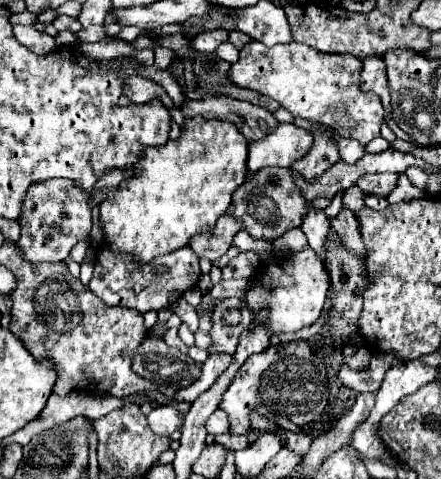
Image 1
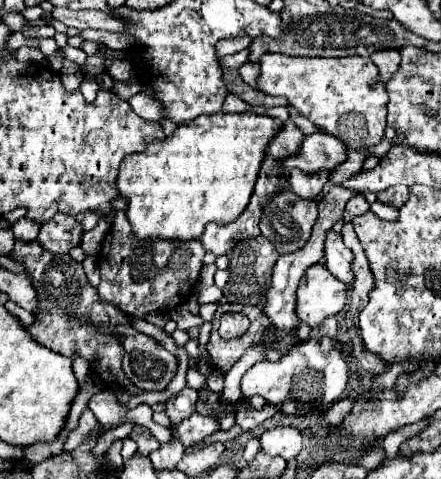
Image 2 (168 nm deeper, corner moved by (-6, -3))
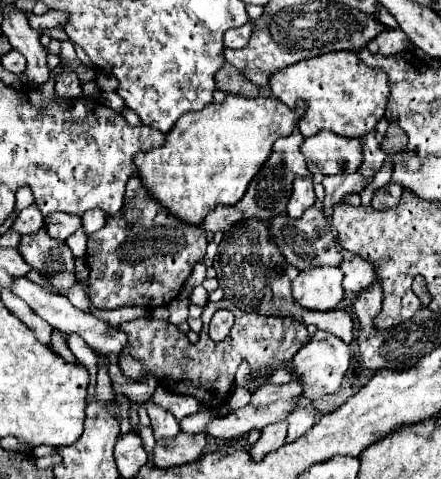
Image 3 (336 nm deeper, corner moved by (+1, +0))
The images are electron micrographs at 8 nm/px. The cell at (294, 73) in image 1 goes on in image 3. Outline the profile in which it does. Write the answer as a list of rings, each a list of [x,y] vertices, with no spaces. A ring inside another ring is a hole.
[[[333,51],[277,71],[271,77],[271,93],[289,107],[295,107],[297,99],[305,99],[307,113],[299,121],[303,137],[311,137],[323,129],[343,137],[365,137],[385,115],[391,89],[385,71],[367,67],[355,51]]]

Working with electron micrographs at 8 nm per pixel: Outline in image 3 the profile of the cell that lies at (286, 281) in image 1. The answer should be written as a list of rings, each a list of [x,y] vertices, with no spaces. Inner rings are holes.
[[[311,267],[293,281],[293,299],[313,311],[331,311],[343,299],[339,267]]]

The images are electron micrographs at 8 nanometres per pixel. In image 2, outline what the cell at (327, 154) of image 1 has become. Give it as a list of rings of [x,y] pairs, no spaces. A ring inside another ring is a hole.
[[[292,170],[290,172],[292,190],[296,190],[296,194],[300,198],[306,198],[306,200],[316,198],[322,192],[322,188],[328,182],[328,178],[330,178],[328,170],[320,172],[320,174],[304,174],[302,170]]]

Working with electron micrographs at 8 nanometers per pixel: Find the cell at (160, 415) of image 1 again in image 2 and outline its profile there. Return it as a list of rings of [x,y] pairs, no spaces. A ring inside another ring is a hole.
[[[194,412],[190,418],[182,420],[176,426],[172,426],[172,430],[176,430],[176,438],[180,438],[180,442],[184,446],[190,446],[190,444],[202,440],[204,436],[208,436],[208,434],[220,430],[220,428],[218,428],[218,424],[212,418]]]

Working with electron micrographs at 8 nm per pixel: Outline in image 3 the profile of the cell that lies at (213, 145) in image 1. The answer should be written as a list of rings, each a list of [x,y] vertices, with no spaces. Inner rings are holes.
[[[227,95],[223,103],[211,103],[197,113],[187,113],[167,133],[163,147],[151,149],[147,153],[137,153],[135,165],[143,187],[181,221],[199,225],[207,217],[207,213],[215,209],[217,203],[235,205],[245,195],[249,181],[269,159],[275,139],[289,135],[295,129],[299,117],[305,115],[305,111],[307,105],[303,101],[299,101],[297,111],[293,111],[275,97],[245,99],[241,95]]]

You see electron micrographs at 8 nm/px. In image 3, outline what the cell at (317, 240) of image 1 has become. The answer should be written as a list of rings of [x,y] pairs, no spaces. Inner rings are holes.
[[[345,257],[339,267],[345,273],[343,289],[347,293],[359,295],[361,291],[365,291],[367,287],[371,287],[373,283],[377,283],[377,275],[375,275],[373,265],[367,263],[365,259],[361,259],[361,257],[351,257],[351,259]]]

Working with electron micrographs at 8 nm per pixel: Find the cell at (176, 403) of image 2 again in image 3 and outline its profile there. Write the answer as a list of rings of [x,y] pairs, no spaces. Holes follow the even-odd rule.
[[[210,411],[198,412],[189,417],[185,417],[181,421],[181,429],[183,431],[189,431],[189,433],[205,433],[205,427],[213,418],[215,414]]]

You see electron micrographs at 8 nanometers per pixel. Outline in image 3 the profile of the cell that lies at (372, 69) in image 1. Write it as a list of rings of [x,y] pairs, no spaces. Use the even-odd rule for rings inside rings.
[[[387,29],[387,31],[381,31],[381,35],[377,35],[375,39],[371,39],[367,49],[371,53],[393,55],[393,53],[405,51],[407,45],[409,45],[409,39],[401,29]]]

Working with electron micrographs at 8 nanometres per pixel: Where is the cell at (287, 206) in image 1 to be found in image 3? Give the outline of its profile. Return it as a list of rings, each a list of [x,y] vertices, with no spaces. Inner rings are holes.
[[[309,207],[301,219],[289,221],[287,215],[277,215],[275,219],[269,221],[269,231],[271,231],[275,245],[279,247],[279,251],[287,259],[287,263],[291,263],[299,271],[305,271],[309,267],[319,267],[319,265],[337,267],[343,259],[341,249],[337,247],[337,237],[333,235],[325,213],[317,207]]]

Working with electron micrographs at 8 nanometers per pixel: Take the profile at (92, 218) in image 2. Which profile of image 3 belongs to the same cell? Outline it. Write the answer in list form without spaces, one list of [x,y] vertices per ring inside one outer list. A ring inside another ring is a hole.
[[[57,213],[45,217],[45,231],[49,237],[65,241],[71,233],[75,233],[81,227],[81,217],[69,215],[69,213]]]

